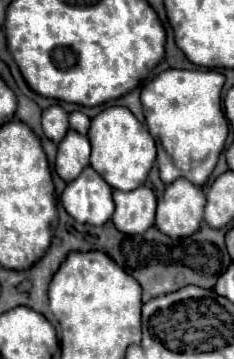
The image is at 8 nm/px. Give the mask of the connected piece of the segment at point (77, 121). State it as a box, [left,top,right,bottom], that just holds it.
[70,110,90,136]

